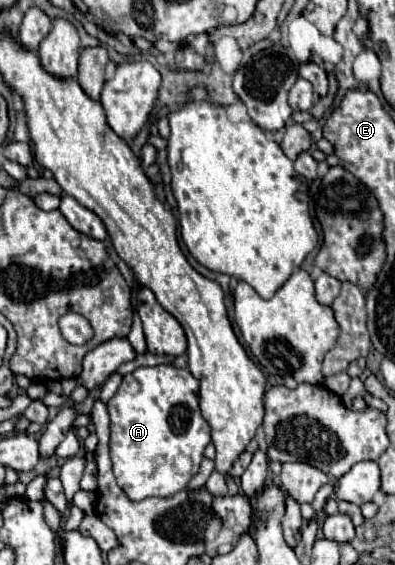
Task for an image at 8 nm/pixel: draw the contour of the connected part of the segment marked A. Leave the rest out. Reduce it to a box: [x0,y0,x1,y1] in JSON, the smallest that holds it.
[108,364,210,500]

